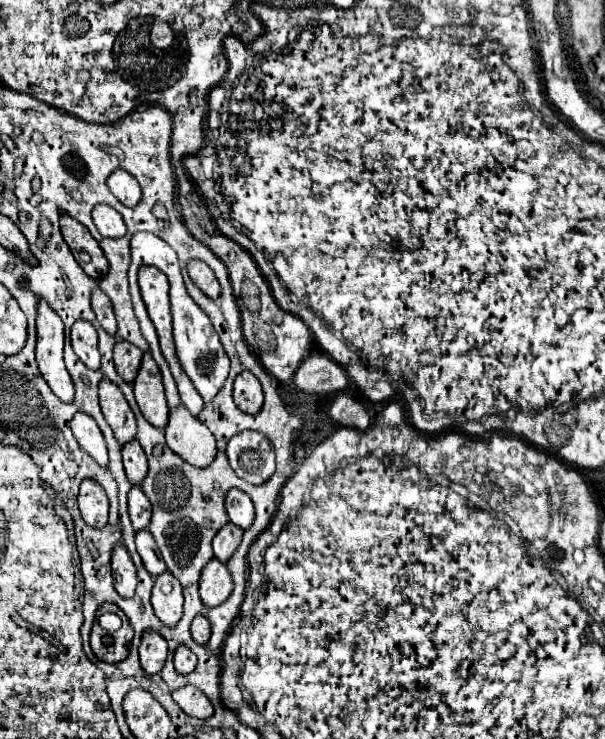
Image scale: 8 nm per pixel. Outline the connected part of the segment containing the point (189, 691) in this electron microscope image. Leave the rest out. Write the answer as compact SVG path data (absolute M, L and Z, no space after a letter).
M185 686L185 688L175 690L173 692L173 700L189 716L195 716L195 718L211 718L213 716L213 704L195 686Z

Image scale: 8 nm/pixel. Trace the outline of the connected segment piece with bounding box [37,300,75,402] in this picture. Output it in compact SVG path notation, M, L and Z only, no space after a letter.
M41 300L37 314L37 364L53 394L63 402L71 402L75 390L71 374L63 364L63 340L63 322Z

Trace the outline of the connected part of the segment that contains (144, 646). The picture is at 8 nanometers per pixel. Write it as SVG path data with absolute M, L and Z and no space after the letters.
M145 632L139 646L141 668L147 674L159 674L167 658L167 642L157 632Z

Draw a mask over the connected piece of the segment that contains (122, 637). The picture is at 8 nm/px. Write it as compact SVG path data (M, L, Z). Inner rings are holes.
M103 604L99 610L117 614L123 620L123 624L121 624L119 630L109 634L95 622L93 630L91 630L91 650L103 662L109 662L109 664L123 662L129 656L129 644L131 644L131 638L133 638L131 624L129 624L127 616L115 604Z

